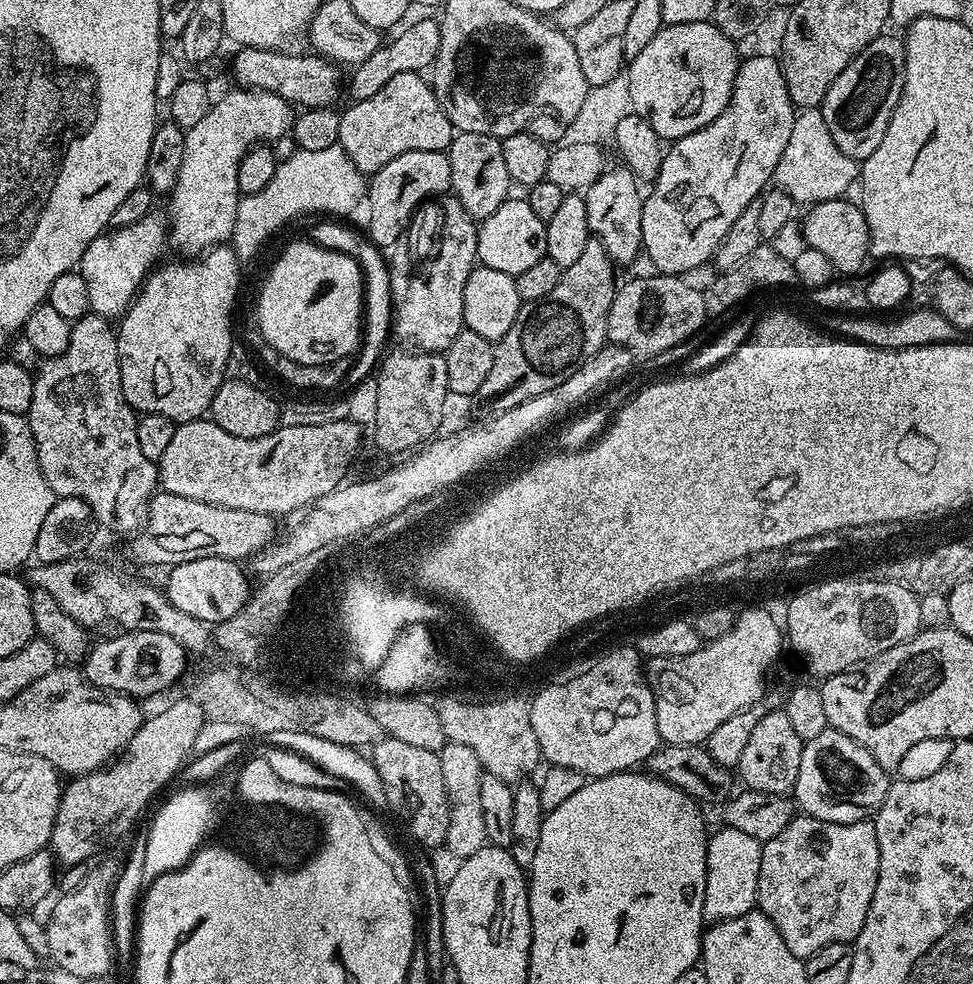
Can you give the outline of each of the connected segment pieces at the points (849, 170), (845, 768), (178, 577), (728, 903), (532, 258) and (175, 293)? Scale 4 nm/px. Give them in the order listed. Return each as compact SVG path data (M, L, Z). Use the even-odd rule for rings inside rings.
M806 108L796 113L794 130L790 130L790 142L786 142L786 150L782 158L778 158L774 184L779 191L790 194L797 205L811 206L827 200L839 200L845 195L848 187L858 180L858 164L838 146L834 146L834 138L830 138L830 129L826 127L826 118L822 118L819 108Z
M828 728L818 734L818 738L804 741L794 800L803 815L813 816L822 822L849 824L875 817L886 798L889 783L889 773L878 766L870 750L837 728Z
M194 558L194 562L173 564L167 569L168 585L163 585L162 591L183 613L207 626L215 626L226 622L226 618L234 618L246 606L250 595L249 573L240 568L243 567L237 561L226 558Z
M727 826L721 829L721 832L716 832L713 836L711 833L707 837L704 853L704 919L708 922L738 918L756 908L758 870L762 866L761 841L750 838L750 834L742 834L742 830L734 830Z
M509 198L494 210L486 219L479 221L476 229L478 234L478 250L476 259L481 265L490 270L502 270L502 274L517 276L522 270L534 266L548 254L546 246L546 222L530 210L527 199Z
M231 246L207 252L174 264L157 266L148 273L127 312L115 329L121 364L121 390L137 413L162 414L183 422L201 419L211 409L214 394L226 379L224 371L232 356L232 307L240 292L241 261Z

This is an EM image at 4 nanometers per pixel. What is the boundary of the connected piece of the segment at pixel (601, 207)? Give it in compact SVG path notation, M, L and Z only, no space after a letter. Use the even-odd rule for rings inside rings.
M609 167L583 193L589 233L602 242L613 265L632 264L642 252L642 206L644 196L636 175L626 167Z

